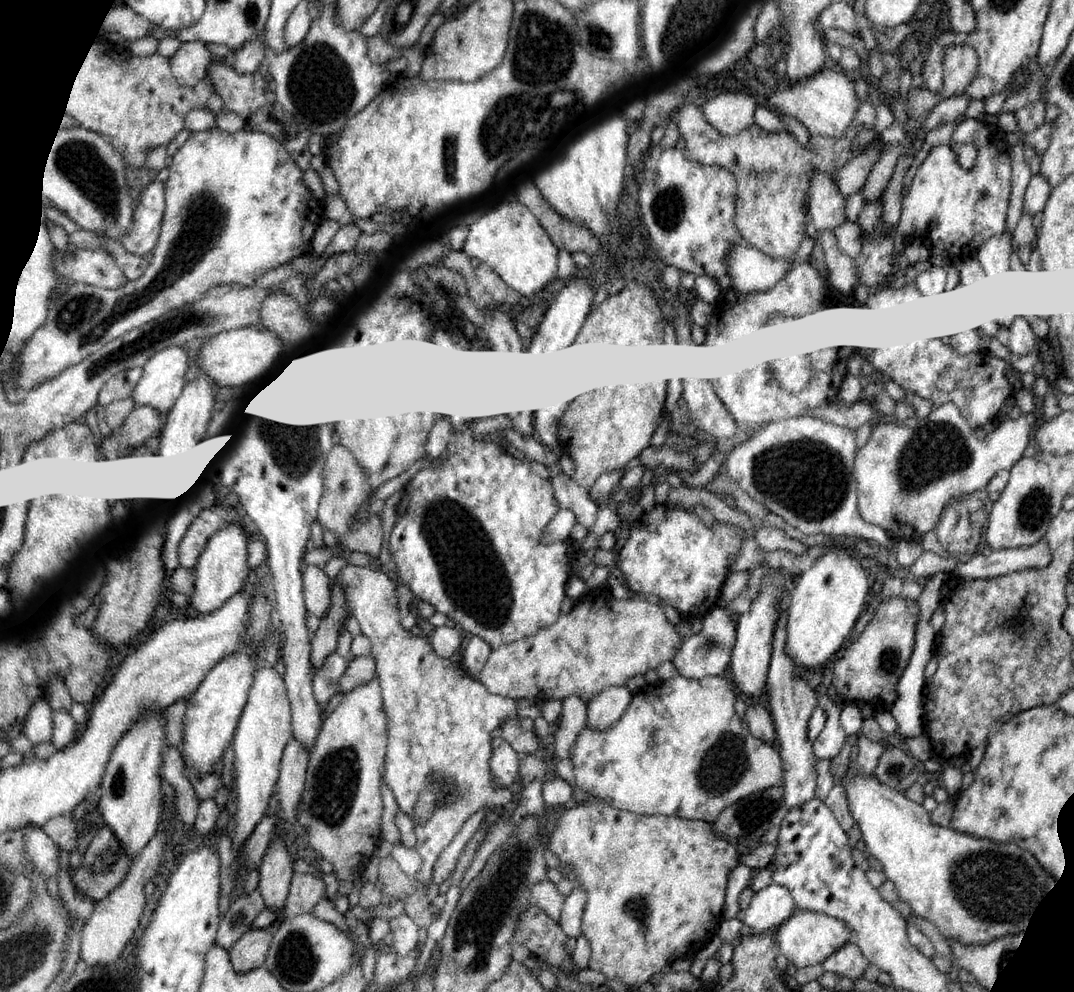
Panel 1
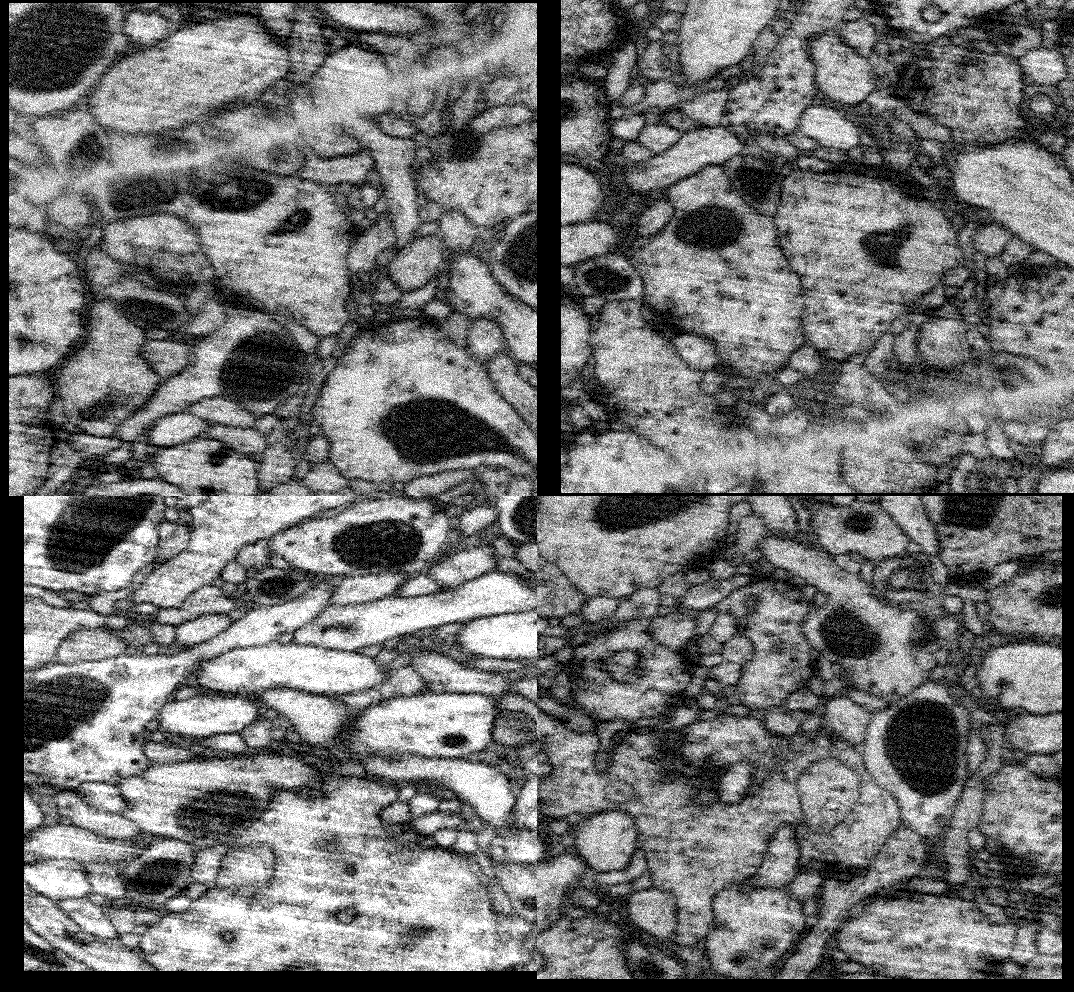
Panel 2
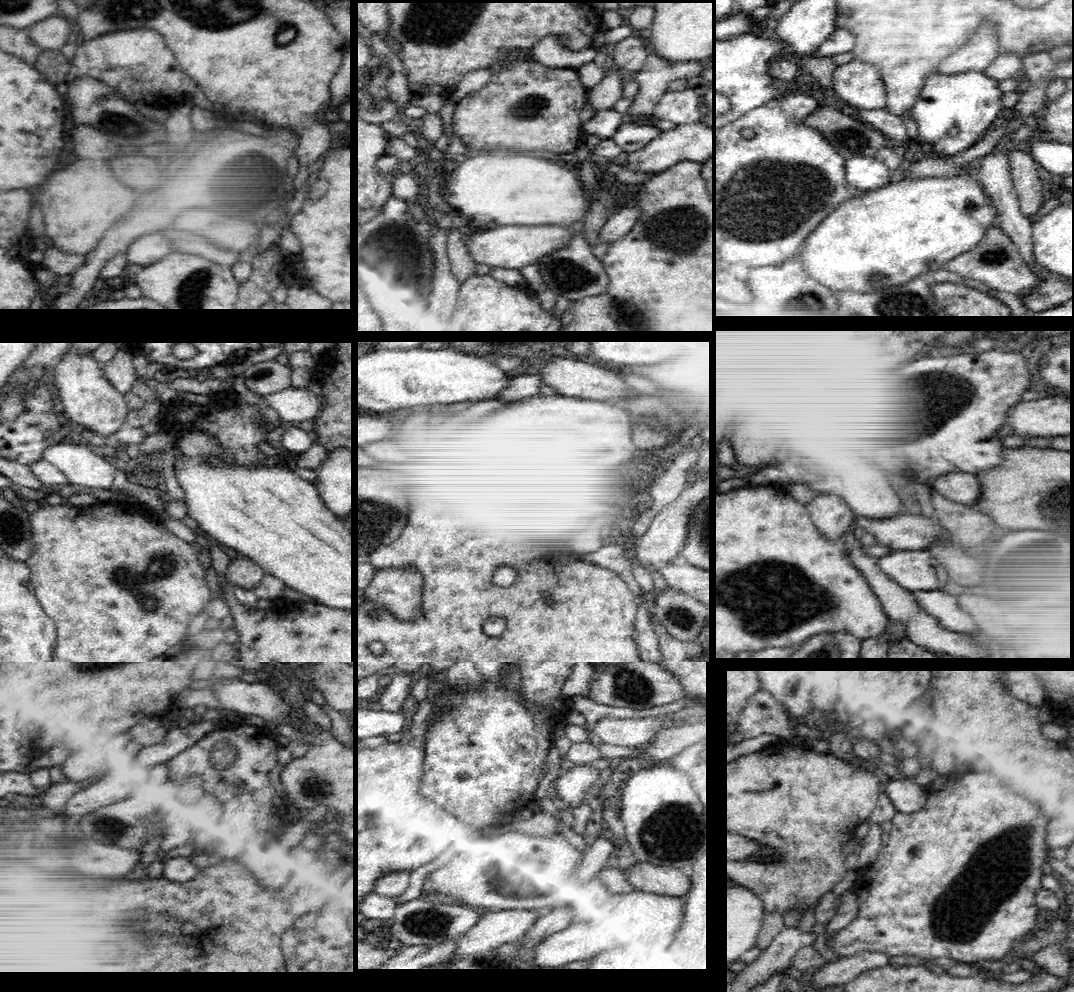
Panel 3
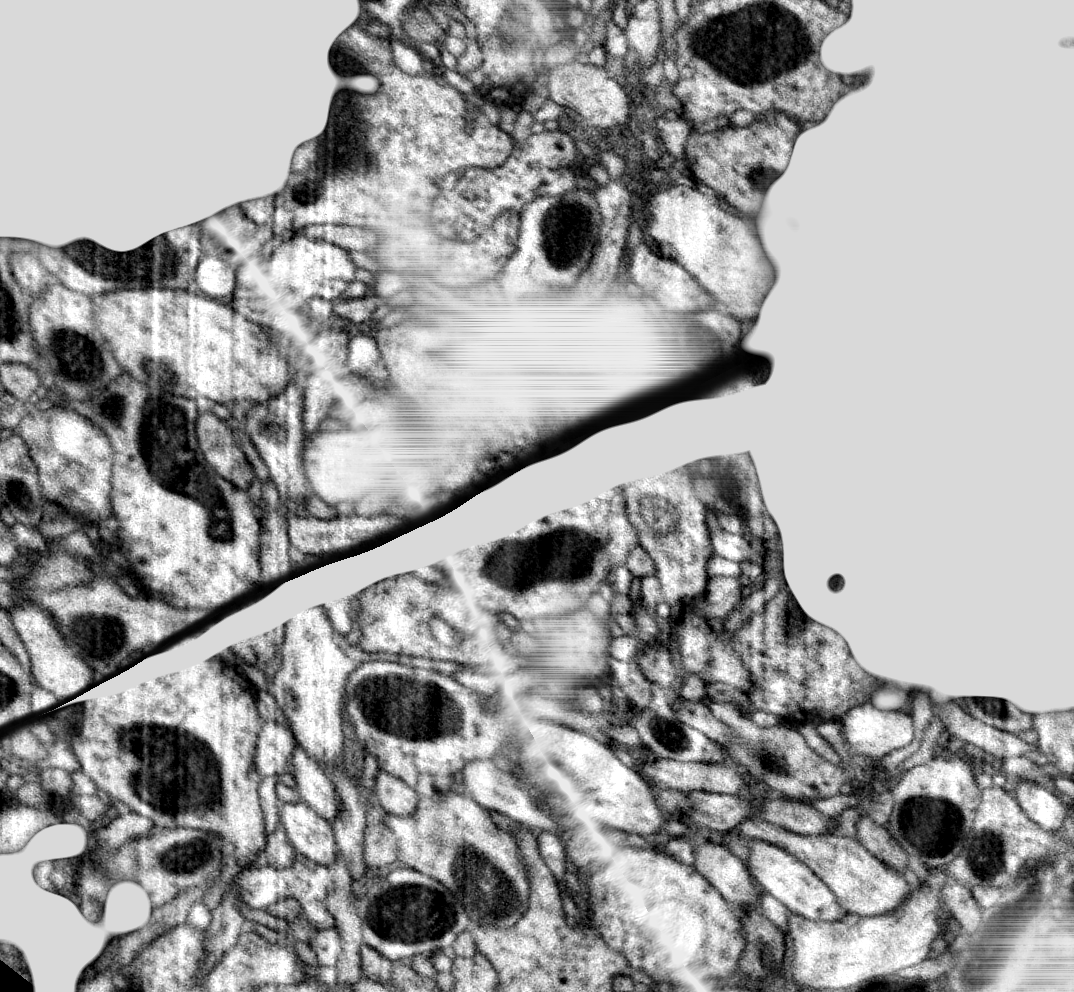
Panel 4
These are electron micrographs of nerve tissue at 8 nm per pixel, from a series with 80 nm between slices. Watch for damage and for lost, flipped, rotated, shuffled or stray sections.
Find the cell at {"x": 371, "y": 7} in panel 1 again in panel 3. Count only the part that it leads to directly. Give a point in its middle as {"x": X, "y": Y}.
{"x": 139, "y": 172}

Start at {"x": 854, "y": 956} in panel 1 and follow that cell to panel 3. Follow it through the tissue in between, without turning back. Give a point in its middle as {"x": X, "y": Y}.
{"x": 122, "y": 373}

